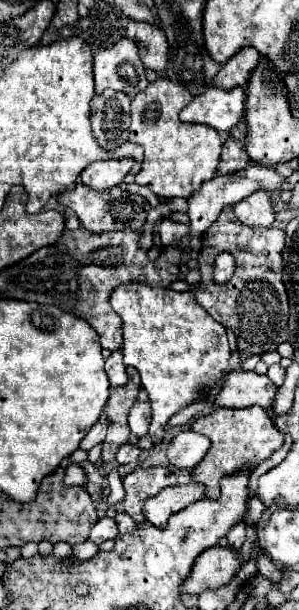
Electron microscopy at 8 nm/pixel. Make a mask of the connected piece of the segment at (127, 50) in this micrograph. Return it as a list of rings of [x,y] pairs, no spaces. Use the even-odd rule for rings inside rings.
[[[124,37],[116,45],[94,55],[94,83],[98,95],[104,89],[114,89],[130,97],[148,85],[138,47],[132,39]]]

